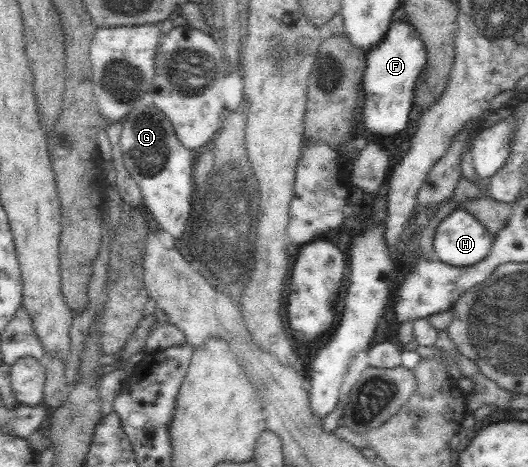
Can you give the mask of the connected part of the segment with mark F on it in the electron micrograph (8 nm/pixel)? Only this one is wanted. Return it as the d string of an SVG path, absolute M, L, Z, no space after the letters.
M403 18L398 23L394 21L385 38L366 52L365 62L363 89L366 92L366 97L364 106L359 110L359 119L369 132L384 137L406 129L411 114L417 109L415 90L418 80L423 78L423 69L425 68L425 52L421 35L413 25L410 25Z

